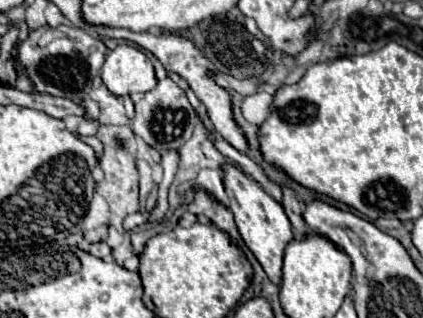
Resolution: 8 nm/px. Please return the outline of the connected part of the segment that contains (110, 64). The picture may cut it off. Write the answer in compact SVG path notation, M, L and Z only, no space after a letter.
M126 43L108 53L100 75L104 85L118 97L146 93L156 87L152 61L138 47Z

